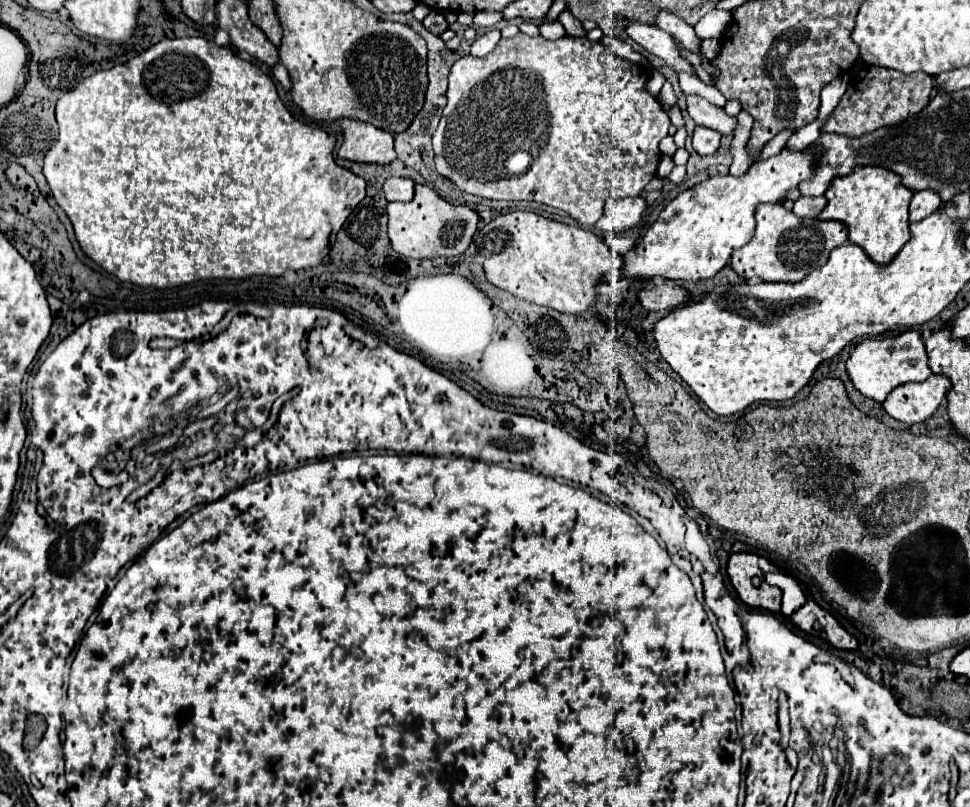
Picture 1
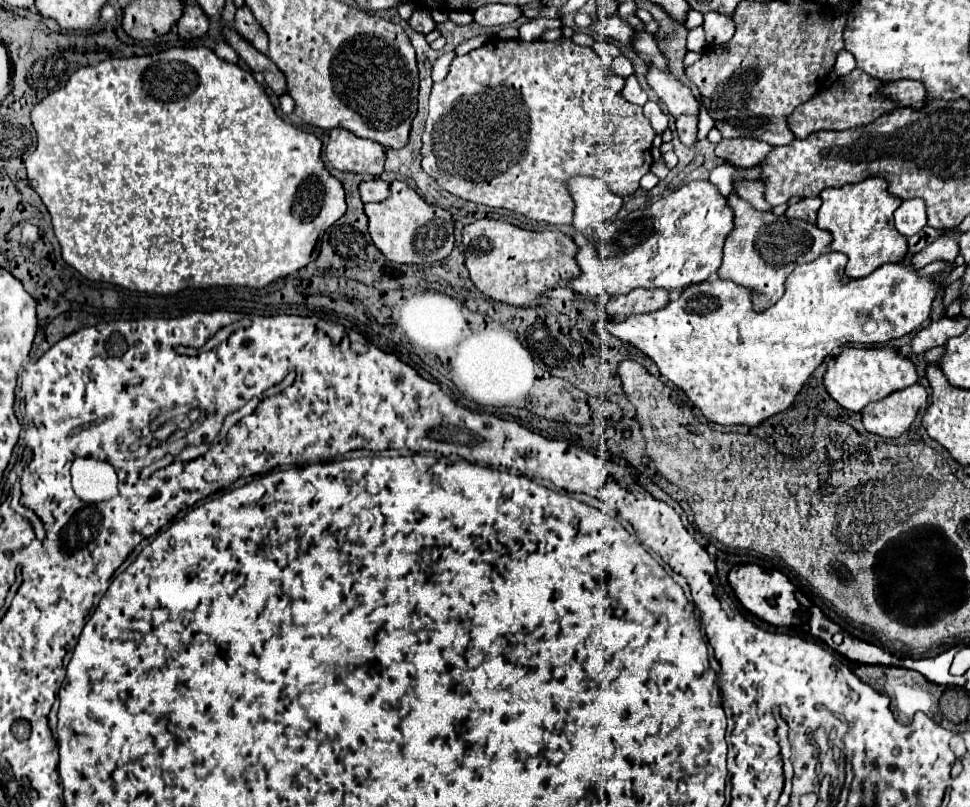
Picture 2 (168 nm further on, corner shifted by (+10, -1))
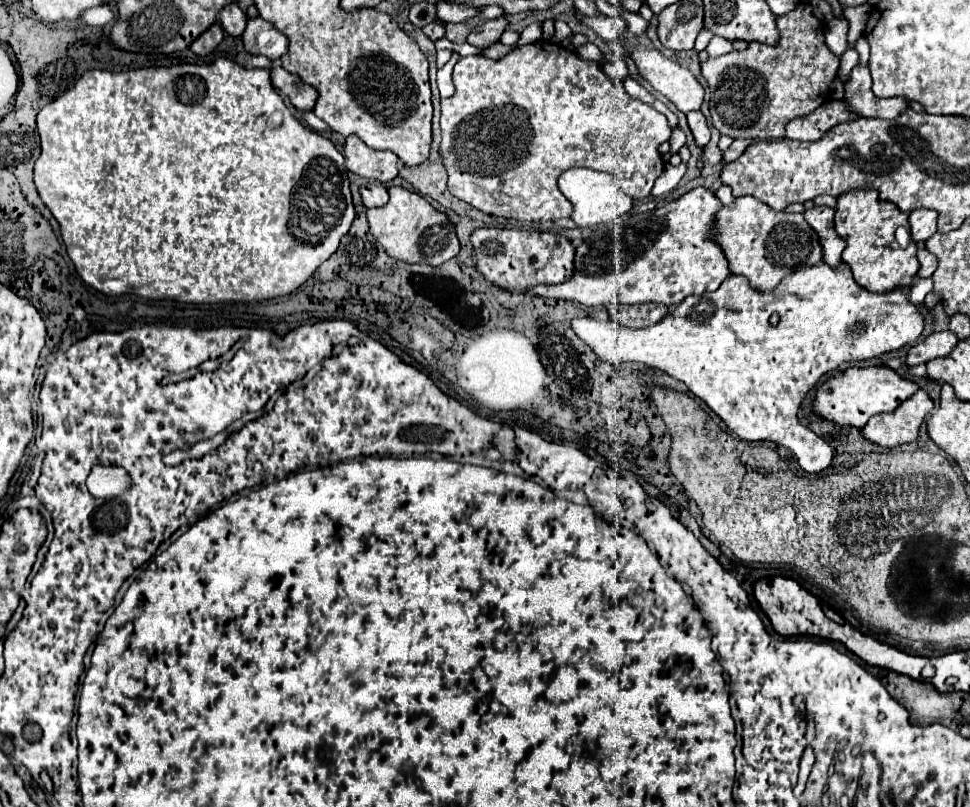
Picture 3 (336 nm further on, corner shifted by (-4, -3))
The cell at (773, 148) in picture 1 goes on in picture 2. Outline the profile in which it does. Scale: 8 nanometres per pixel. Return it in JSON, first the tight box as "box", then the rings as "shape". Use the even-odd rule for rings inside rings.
{"box":[716,138,772,168],"shape":[[[734,138],[734,140],[720,140],[716,144],[716,156],[728,160],[740,168],[750,168],[760,164],[768,152],[772,150],[770,144],[764,144],[754,138]]]}

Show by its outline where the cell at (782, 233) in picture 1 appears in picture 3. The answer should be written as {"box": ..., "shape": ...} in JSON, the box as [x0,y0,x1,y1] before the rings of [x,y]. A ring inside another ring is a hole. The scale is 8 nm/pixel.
{"box":[710,196,822,292],"shape":[[[740,196],[732,204],[722,206],[714,216],[710,240],[724,250],[730,272],[746,276],[750,284],[762,292],[776,288],[784,276],[822,262],[818,236],[802,214],[776,212],[764,202],[754,200],[754,196]]]}

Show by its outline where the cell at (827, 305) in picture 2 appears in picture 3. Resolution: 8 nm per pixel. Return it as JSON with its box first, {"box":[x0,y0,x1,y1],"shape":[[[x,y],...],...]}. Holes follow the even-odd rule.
{"box":[570,264,924,474],"shape":[[[826,264],[802,268],[786,276],[770,292],[754,290],[744,276],[730,274],[718,290],[702,296],[688,296],[680,306],[672,308],[662,322],[640,330],[630,330],[616,322],[598,322],[590,316],[572,318],[570,322],[576,336],[590,346],[598,358],[610,364],[638,362],[670,374],[684,382],[694,396],[716,412],[738,438],[746,442],[770,440],[786,446],[808,474],[820,474],[830,466],[832,448],[798,422],[798,408],[804,396],[826,372],[836,370],[842,362],[870,360],[884,352],[898,350],[904,344],[914,342],[924,328],[922,314],[908,302],[908,288],[872,294],[854,282],[846,264],[838,270],[832,270]],[[772,314],[778,314],[780,318],[776,326],[770,324]]]}

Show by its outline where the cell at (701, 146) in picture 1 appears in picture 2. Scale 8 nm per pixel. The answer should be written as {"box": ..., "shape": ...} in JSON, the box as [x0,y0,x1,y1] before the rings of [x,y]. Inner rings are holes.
{"box":[676,116,698,148],"shape":[[[680,116],[676,120],[676,130],[678,130],[678,136],[680,136],[680,142],[688,148],[696,146],[698,142],[698,118],[694,116]]]}

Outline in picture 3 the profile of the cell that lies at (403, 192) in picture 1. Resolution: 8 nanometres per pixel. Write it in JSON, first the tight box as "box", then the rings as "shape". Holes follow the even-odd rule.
{"box":[360,182,388,208],"shape":[[[368,182],[368,184],[360,186],[360,196],[362,196],[362,202],[364,202],[366,208],[384,206],[388,202],[388,192],[378,182]]]}

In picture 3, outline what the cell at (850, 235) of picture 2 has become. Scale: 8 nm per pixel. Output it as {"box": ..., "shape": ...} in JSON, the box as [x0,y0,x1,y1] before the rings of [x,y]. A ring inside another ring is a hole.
{"box":[836,190,918,292],"shape":[[[852,190],[850,194],[842,194],[838,198],[836,210],[836,232],[846,242],[842,252],[844,262],[850,266],[854,280],[866,288],[868,292],[890,292],[896,288],[912,286],[914,276],[918,274],[916,260],[916,244],[908,244],[908,248],[900,248],[894,238],[898,226],[908,224],[908,214],[902,212],[892,202],[880,202],[876,190]]]}

